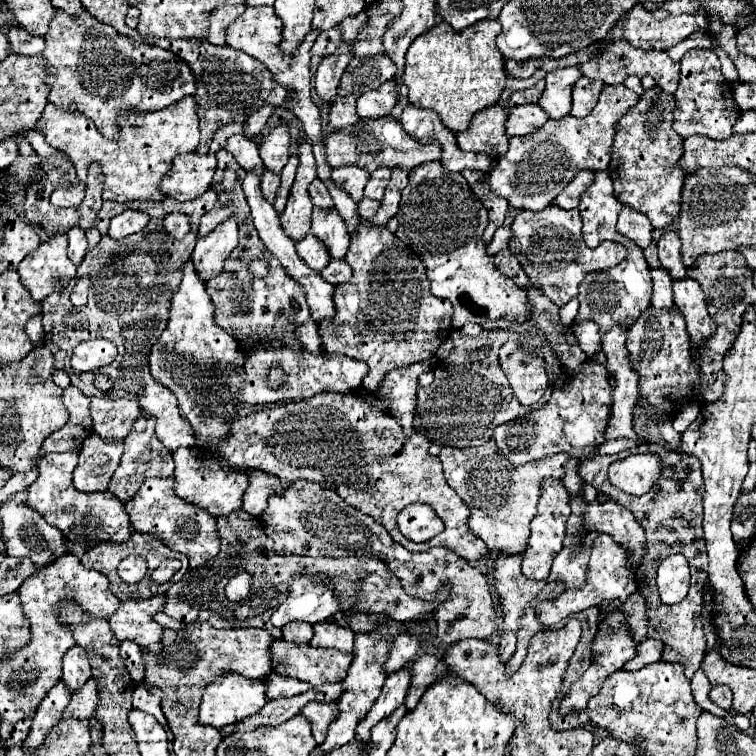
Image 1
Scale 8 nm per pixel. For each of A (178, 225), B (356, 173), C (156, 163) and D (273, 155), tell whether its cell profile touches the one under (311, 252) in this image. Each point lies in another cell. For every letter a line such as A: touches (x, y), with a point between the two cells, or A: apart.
A: apart
B: apart
C: apart
D: apart

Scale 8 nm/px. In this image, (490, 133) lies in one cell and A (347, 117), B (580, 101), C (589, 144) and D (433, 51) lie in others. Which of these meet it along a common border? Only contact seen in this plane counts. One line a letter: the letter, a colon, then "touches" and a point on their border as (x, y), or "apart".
A: apart
B: apart
C: touches (505, 151)
D: touches (472, 116)

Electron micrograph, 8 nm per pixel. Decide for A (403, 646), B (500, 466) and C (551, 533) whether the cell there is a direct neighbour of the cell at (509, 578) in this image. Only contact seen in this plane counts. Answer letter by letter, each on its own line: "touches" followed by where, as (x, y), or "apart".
A: apart
B: touches (508, 552)
C: touches (525, 575)

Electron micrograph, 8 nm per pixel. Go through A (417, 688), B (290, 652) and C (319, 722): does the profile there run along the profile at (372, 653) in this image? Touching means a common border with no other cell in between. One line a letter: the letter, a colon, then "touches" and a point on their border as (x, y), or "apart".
A: apart
B: touches (348, 667)
C: touches (330, 723)

